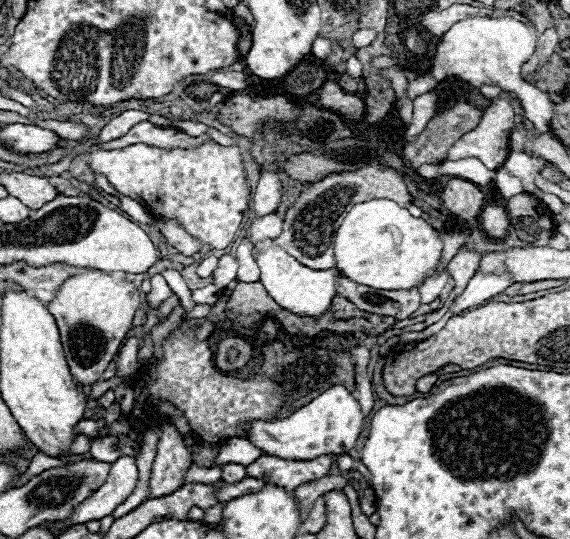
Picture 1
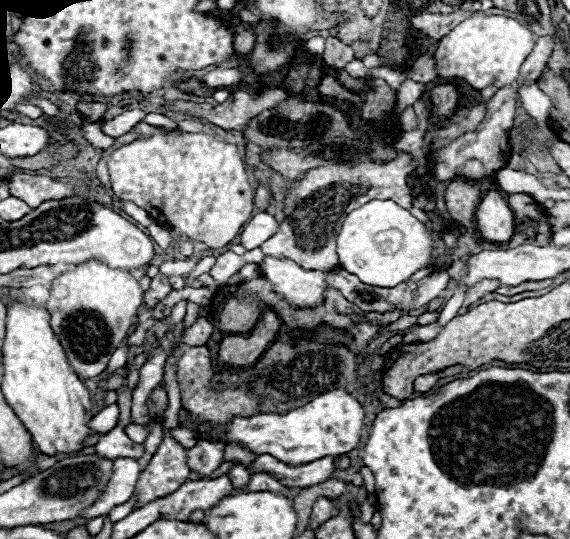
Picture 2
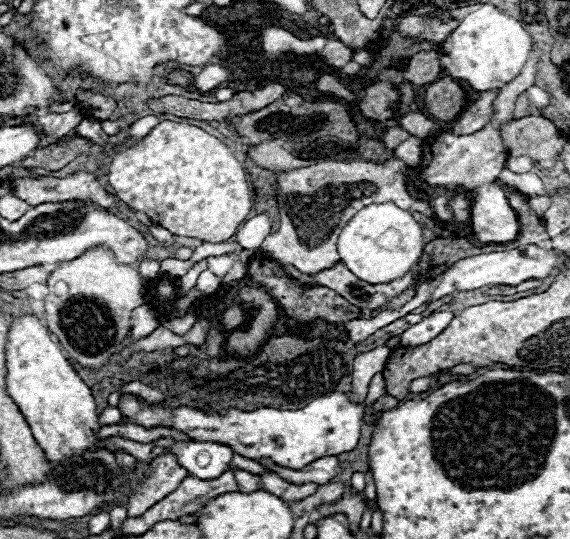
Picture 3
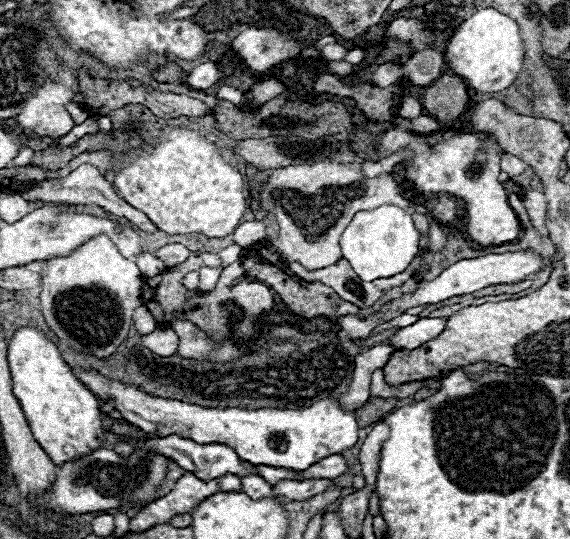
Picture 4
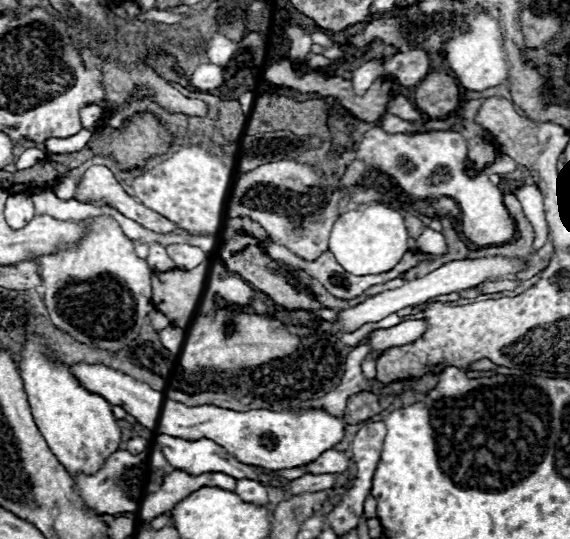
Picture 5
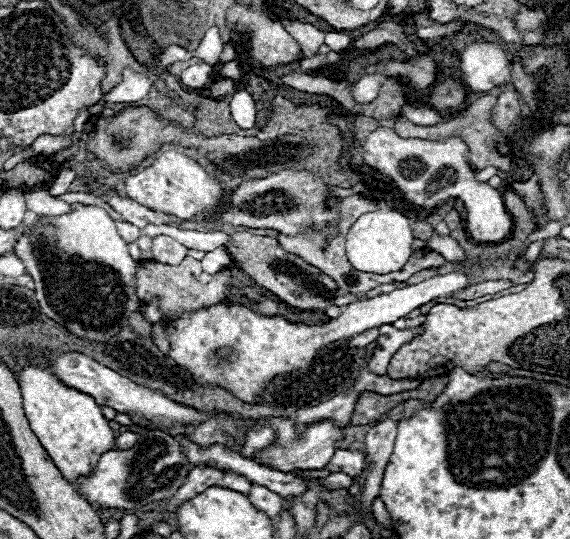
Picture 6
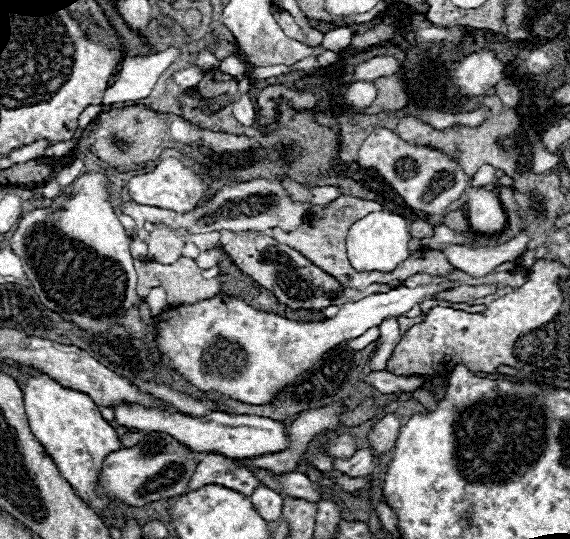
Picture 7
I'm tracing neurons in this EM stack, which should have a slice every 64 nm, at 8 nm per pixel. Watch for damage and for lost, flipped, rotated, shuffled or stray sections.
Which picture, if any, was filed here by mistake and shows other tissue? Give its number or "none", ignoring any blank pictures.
none

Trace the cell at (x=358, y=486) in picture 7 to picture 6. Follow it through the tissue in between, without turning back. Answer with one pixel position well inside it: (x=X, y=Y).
(x=338, y=481)

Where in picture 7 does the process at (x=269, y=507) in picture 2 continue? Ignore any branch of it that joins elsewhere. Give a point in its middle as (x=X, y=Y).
(x=220, y=527)

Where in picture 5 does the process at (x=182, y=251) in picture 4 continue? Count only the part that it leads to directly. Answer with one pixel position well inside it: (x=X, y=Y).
(x=187, y=257)

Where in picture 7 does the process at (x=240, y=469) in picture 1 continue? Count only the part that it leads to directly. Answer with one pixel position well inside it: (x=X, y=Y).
(x=270, y=505)

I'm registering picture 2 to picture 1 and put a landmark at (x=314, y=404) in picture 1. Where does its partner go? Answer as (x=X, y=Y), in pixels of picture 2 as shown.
(x=314, y=404)

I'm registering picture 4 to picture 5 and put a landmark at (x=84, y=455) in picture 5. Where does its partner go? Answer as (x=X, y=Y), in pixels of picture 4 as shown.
(x=74, y=453)

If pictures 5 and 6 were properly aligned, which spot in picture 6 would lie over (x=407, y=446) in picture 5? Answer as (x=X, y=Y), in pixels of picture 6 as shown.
(x=414, y=447)

